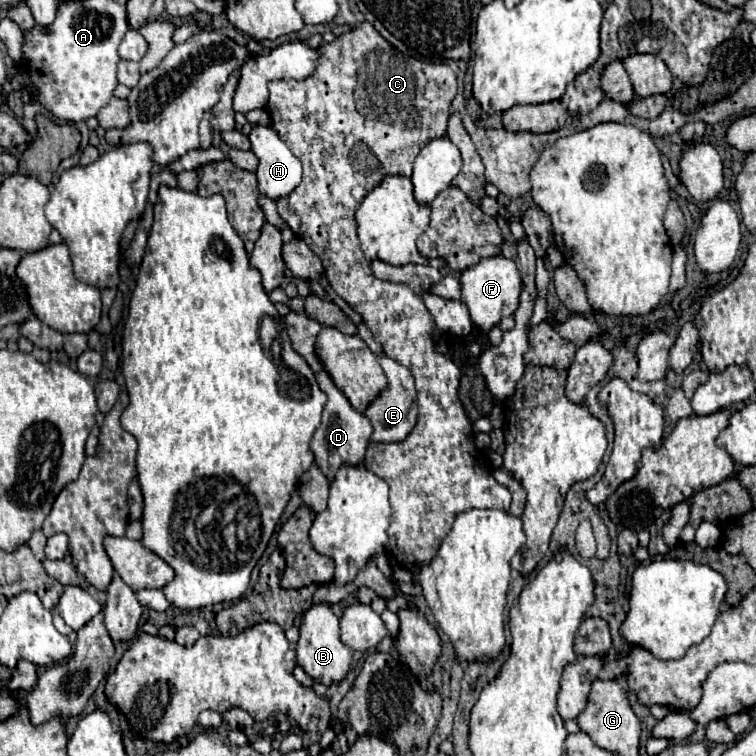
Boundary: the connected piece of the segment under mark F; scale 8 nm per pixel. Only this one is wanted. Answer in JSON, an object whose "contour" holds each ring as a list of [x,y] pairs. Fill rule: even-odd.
{"contour":[[[492,256],[482,258],[476,266],[464,270],[460,274],[460,288],[462,288],[462,302],[470,308],[472,324],[478,326],[482,332],[490,332],[490,328],[494,328],[502,320],[502,316],[510,316],[516,312],[520,302],[522,280],[514,260],[508,260],[504,256]]]}

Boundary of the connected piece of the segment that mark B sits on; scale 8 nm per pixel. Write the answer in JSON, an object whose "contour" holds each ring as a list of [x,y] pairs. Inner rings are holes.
{"contour":[[[314,604],[302,614],[296,658],[304,672],[310,678],[322,682],[324,686],[330,686],[332,682],[340,682],[342,678],[346,678],[352,662],[352,650],[340,640],[340,618],[332,612],[328,604]]]}

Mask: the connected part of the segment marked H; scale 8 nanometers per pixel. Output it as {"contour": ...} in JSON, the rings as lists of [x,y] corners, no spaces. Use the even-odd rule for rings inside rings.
{"contour":[[[252,126],[250,132],[252,152],[258,156],[258,188],[264,196],[278,200],[280,196],[288,196],[302,180],[302,164],[300,160],[290,152],[290,148],[280,140],[280,136],[270,126]]]}

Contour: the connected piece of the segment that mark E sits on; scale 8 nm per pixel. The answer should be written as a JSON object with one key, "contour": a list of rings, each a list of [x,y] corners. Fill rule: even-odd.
{"contour":[[[376,354],[386,378],[388,378],[388,386],[384,388],[384,392],[380,396],[376,396],[376,400],[366,408],[364,416],[372,422],[374,426],[374,434],[372,440],[374,442],[402,442],[414,428],[416,418],[418,418],[418,404],[416,404],[416,386],[414,386],[414,378],[408,372],[406,366],[398,364],[396,360],[388,358],[386,354]]]}

